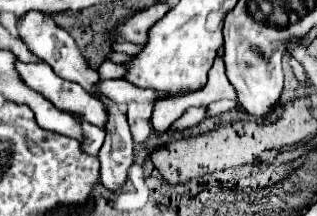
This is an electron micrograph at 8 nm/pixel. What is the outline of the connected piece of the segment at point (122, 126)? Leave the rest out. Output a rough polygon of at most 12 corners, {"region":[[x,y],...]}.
{"region":[[110,110],[106,140],[98,152],[100,182],[118,190],[134,158],[126,114]]}

